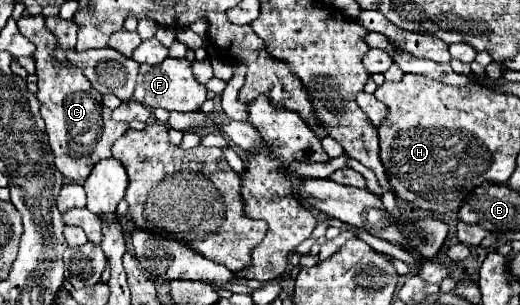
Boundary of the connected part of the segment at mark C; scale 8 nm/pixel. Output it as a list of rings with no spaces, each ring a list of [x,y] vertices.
[[[21,17],[17,25],[19,31],[37,47],[33,59],[37,63],[39,113],[47,125],[49,147],[55,155],[57,169],[71,181],[83,181],[97,161],[111,157],[113,143],[129,131],[129,125],[111,121],[111,109],[101,103],[101,93],[93,91],[83,73],[69,73],[69,67],[61,67],[57,63],[53,57],[55,37],[45,29],[45,17]]]

